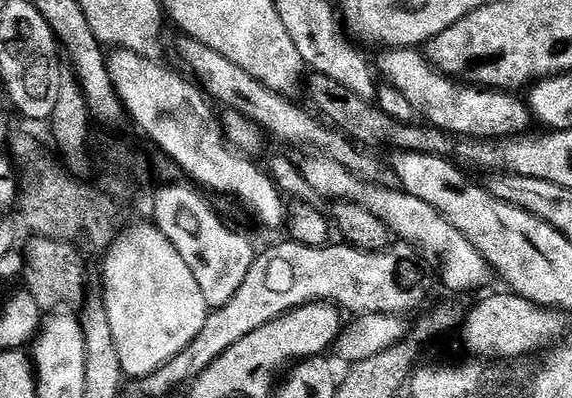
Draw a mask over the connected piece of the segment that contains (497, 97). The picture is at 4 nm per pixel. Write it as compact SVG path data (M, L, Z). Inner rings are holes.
M387 48L383 54L383 74L409 100L416 115L426 120L439 132L448 130L451 134L478 135L483 140L503 140L508 136L524 133L529 119L526 101L518 102L518 97L507 92L496 92L490 88L467 88L462 90L458 81L452 80L442 70L427 61L426 53L415 48Z

